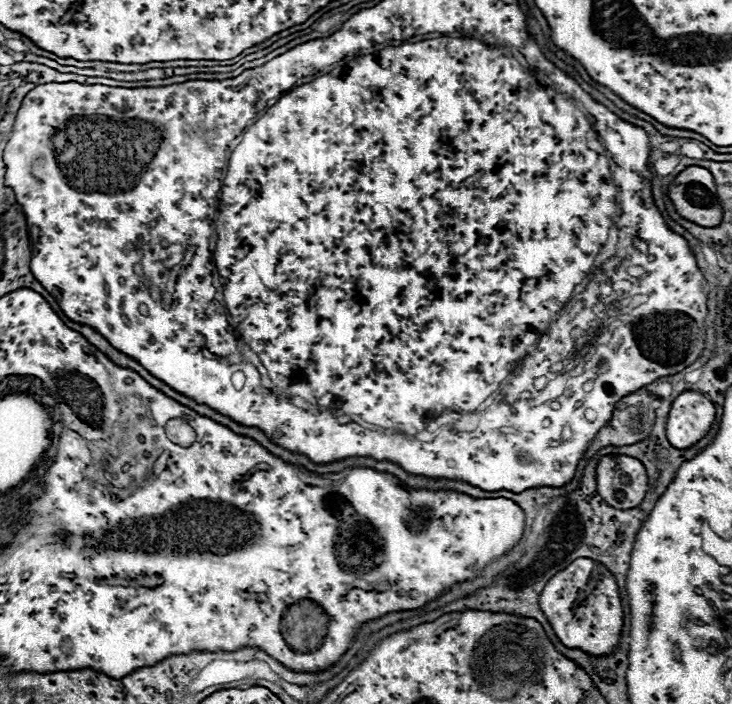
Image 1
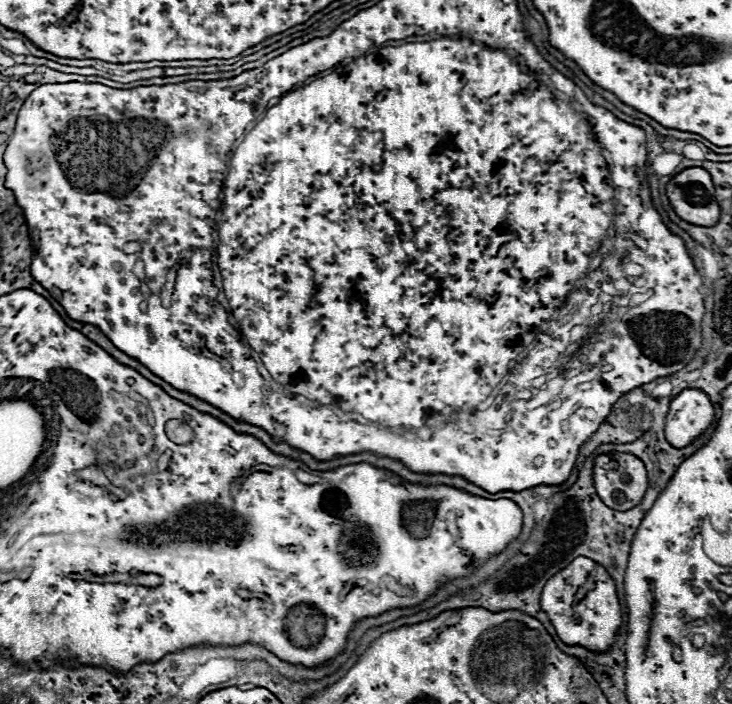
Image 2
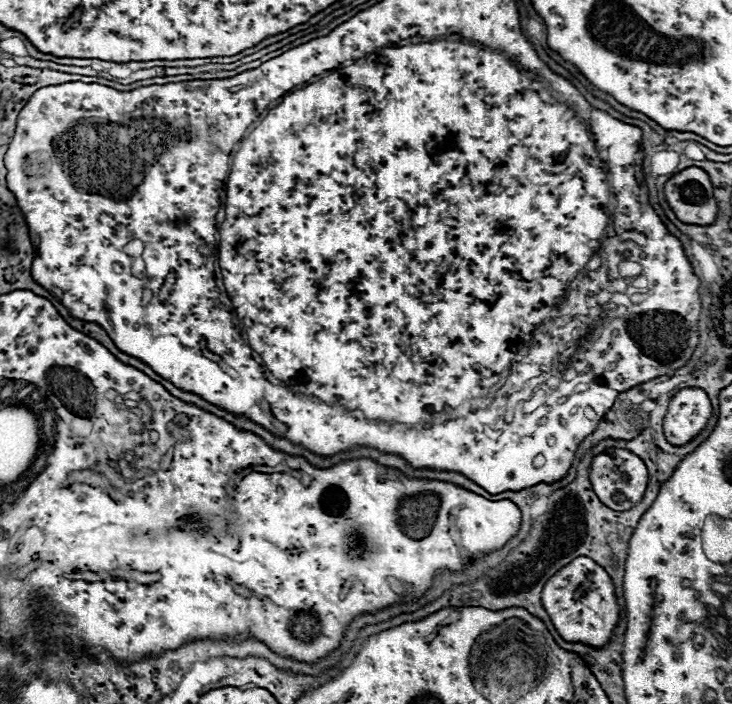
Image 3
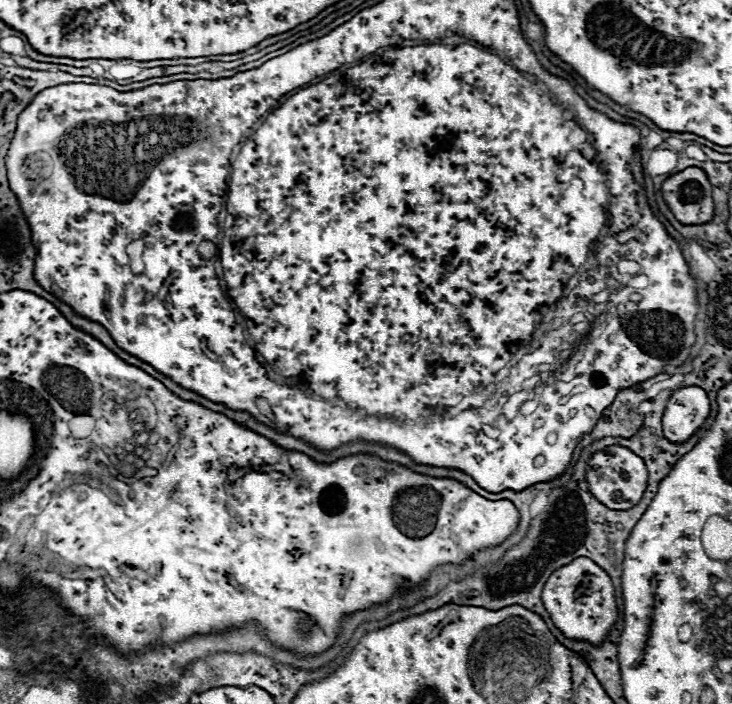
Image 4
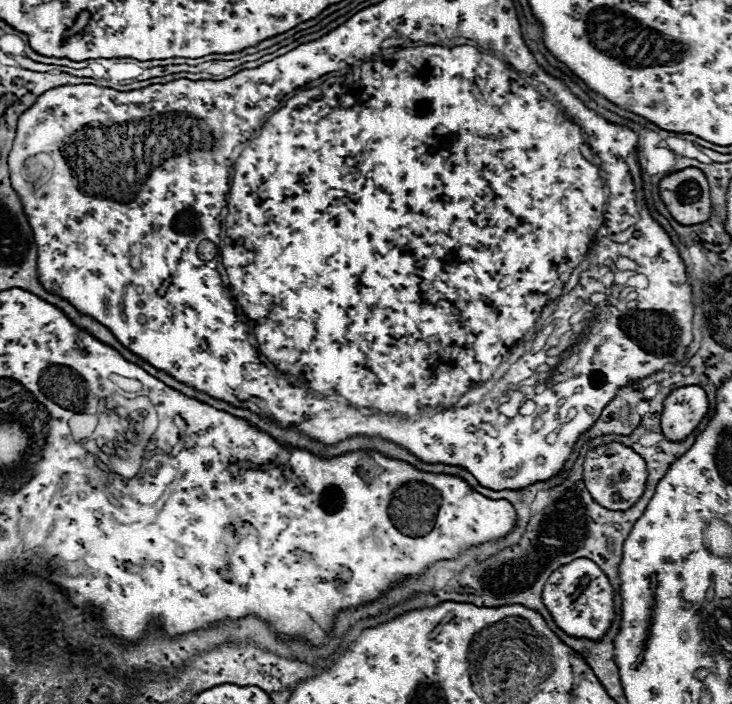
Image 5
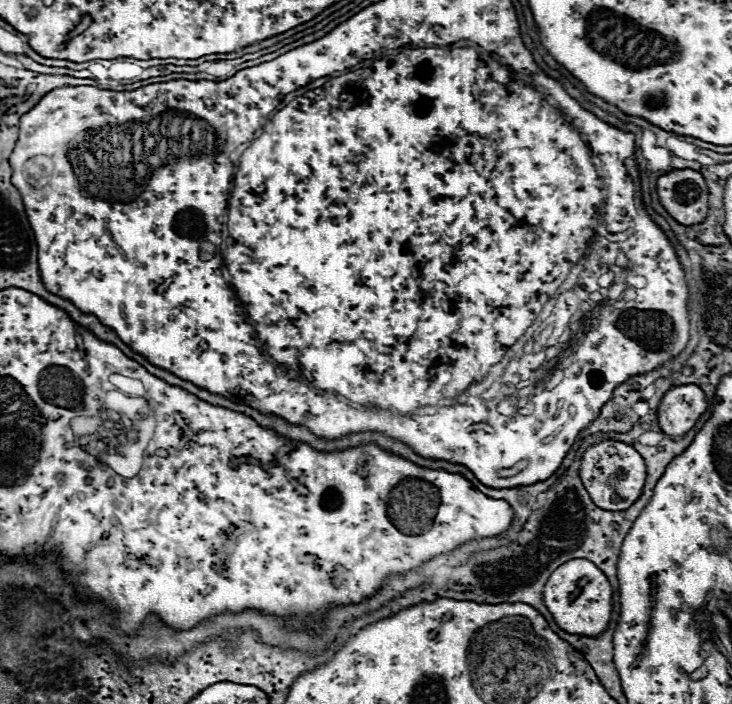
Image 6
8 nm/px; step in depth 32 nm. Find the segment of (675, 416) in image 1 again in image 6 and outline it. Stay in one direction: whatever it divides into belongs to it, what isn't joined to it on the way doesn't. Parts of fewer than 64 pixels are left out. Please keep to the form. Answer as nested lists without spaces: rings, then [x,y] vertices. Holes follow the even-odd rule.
[[[694,384],[672,386],[660,400],[658,424],[668,436],[684,436],[704,414],[704,392]]]

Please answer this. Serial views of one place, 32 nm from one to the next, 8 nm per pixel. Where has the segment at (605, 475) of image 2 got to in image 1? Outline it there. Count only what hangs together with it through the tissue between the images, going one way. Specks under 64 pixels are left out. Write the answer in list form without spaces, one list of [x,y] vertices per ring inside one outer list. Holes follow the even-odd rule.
[[[608,454],[598,460],[596,488],[612,508],[630,510],[644,500],[648,476],[640,460],[624,454]]]

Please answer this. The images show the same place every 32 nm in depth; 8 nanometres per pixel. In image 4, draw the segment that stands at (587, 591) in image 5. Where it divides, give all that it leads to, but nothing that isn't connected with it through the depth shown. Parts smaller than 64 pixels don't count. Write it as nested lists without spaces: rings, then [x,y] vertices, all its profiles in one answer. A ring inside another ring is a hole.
[[[586,558],[572,560],[570,564],[558,568],[544,584],[542,602],[564,636],[570,636],[574,640],[594,640],[594,644],[608,636],[618,616],[618,608],[614,602],[614,586],[608,574],[598,568],[598,564]]]

